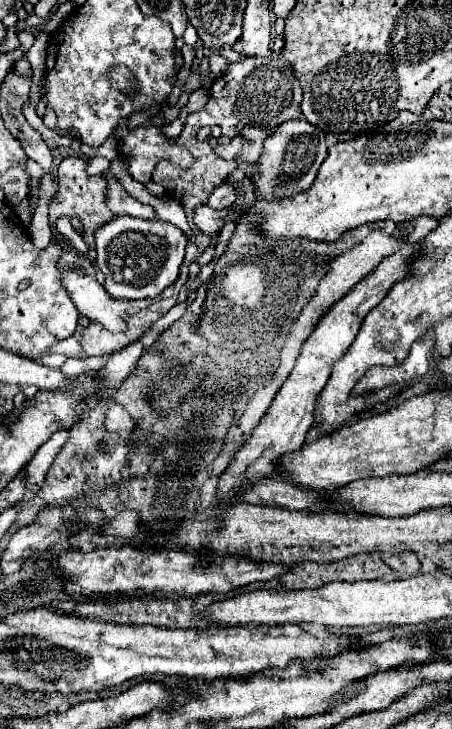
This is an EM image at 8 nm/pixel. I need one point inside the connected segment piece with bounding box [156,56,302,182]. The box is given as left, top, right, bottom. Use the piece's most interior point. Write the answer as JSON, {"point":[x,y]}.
{"point":[269,85]}

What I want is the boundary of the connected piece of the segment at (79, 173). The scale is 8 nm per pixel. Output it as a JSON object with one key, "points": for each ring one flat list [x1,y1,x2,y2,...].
{"points":[[64,158,58,166,58,192,56,198,50,204,50,222,54,226,56,218,60,216,78,216,84,224,84,240,90,248,94,248,94,230,100,228,100,224,112,220,114,216,108,214,108,206,104,202,104,190,106,190,106,182,102,176,88,176,86,174,86,160,82,158]]}

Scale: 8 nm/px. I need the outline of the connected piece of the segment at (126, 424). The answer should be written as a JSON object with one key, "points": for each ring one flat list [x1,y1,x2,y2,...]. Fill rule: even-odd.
{"points":[[112,402,108,406,108,412,106,412,106,428,122,438,130,438,132,436,132,430,134,430,134,424,132,424,132,418,126,414,126,410]]}

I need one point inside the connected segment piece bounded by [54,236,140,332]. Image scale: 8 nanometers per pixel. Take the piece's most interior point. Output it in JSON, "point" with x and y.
{"point":[78,276]}

